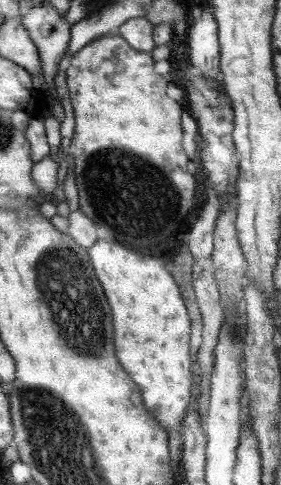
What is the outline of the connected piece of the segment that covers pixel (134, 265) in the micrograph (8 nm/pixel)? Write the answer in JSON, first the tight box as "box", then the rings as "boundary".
{"box":[87,239,195,434],"boundary":[[[98,239],[96,245],[92,245],[87,251],[90,251],[92,265],[98,273],[96,277],[102,283],[112,309],[114,341],[116,341],[114,345],[122,367],[130,373],[134,382],[138,383],[149,415],[158,421],[168,434],[170,431],[181,432],[182,421],[193,403],[192,385],[195,379],[193,379],[192,355],[190,355],[190,319],[174,277],[166,271],[164,260],[132,253],[116,245],[113,240],[106,243],[104,239]]]}

